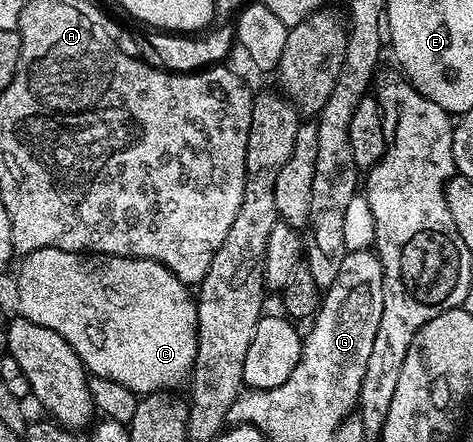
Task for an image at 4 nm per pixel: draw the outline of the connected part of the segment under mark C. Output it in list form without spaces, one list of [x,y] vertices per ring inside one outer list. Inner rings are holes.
[[[43,247],[34,253],[24,254],[20,258],[21,270],[17,273],[17,310],[20,316],[26,317],[31,323],[39,323],[39,327],[51,327],[79,355],[86,370],[94,377],[111,379],[131,392],[144,395],[161,390],[173,391],[176,385],[184,386],[190,380],[191,370],[195,363],[195,351],[197,350],[197,302],[190,286],[181,282],[176,275],[163,263],[155,259],[143,259],[142,257],[120,257],[119,255],[107,255],[106,253],[72,253],[55,247]]]

